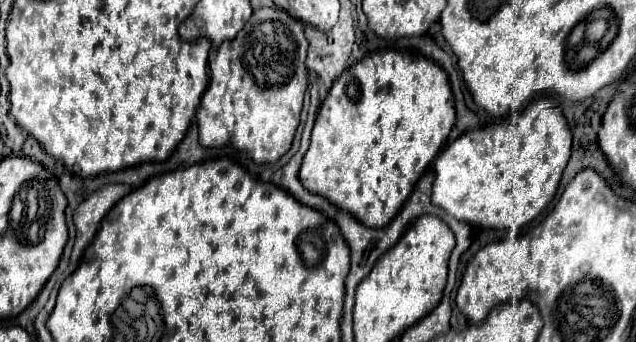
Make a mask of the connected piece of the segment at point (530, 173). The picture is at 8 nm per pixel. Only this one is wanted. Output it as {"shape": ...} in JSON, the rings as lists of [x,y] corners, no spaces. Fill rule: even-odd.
{"shape":[[[536,100],[528,104],[524,112],[514,120],[504,120],[502,124],[464,132],[460,138],[448,144],[434,160],[436,180],[432,186],[432,202],[452,214],[456,220],[470,222],[472,226],[518,231],[532,222],[554,198],[562,172],[570,158],[570,146],[572,134],[560,108],[548,100]]]}

